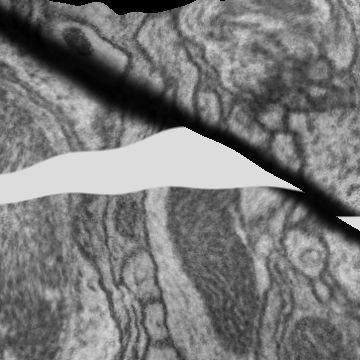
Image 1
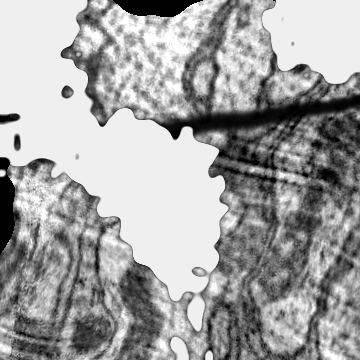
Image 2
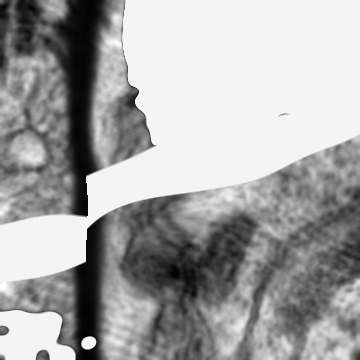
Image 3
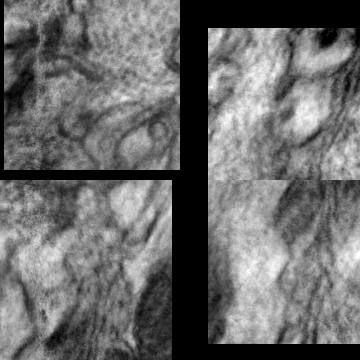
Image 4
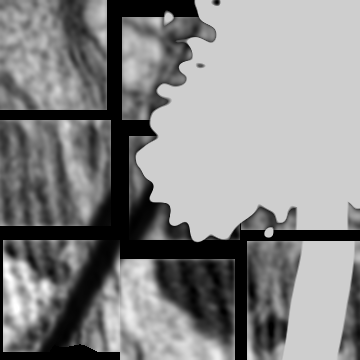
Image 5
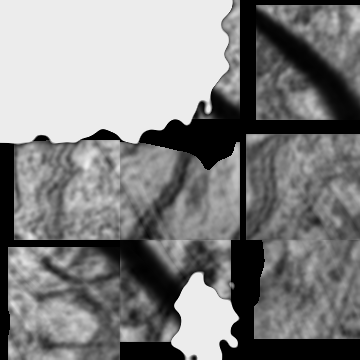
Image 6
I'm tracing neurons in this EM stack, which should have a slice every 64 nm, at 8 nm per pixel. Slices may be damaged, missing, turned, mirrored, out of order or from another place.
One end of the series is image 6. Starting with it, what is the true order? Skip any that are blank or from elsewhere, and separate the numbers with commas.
6, 2, 3, 4, 5, 1

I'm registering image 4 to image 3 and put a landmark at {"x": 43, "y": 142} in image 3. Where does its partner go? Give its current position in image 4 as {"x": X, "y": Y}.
{"x": 81, "y": 147}

